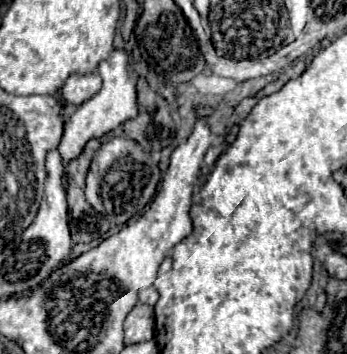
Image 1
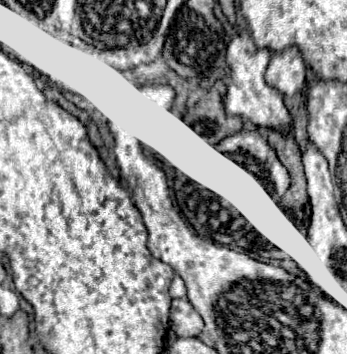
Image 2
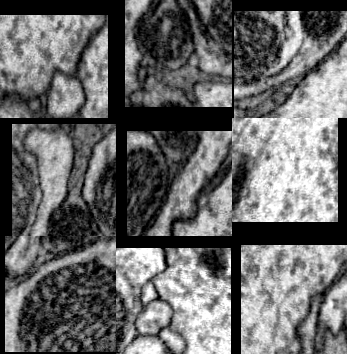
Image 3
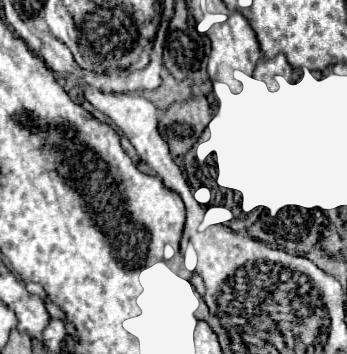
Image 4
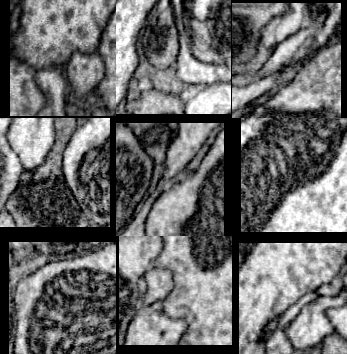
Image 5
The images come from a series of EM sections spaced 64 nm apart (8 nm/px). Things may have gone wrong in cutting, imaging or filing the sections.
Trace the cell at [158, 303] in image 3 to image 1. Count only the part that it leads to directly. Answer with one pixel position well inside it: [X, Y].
[139, 327]

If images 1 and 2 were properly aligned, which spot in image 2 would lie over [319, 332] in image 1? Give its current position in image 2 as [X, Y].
[10, 325]

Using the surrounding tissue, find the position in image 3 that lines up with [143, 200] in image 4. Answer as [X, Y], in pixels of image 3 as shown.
[208, 221]

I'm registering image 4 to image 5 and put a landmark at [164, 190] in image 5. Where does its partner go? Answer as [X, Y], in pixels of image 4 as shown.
[169, 181]

